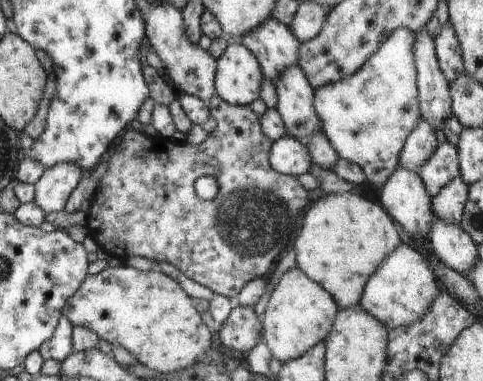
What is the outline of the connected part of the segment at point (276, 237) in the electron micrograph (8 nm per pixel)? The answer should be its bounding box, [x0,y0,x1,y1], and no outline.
[85,94,311,301]

